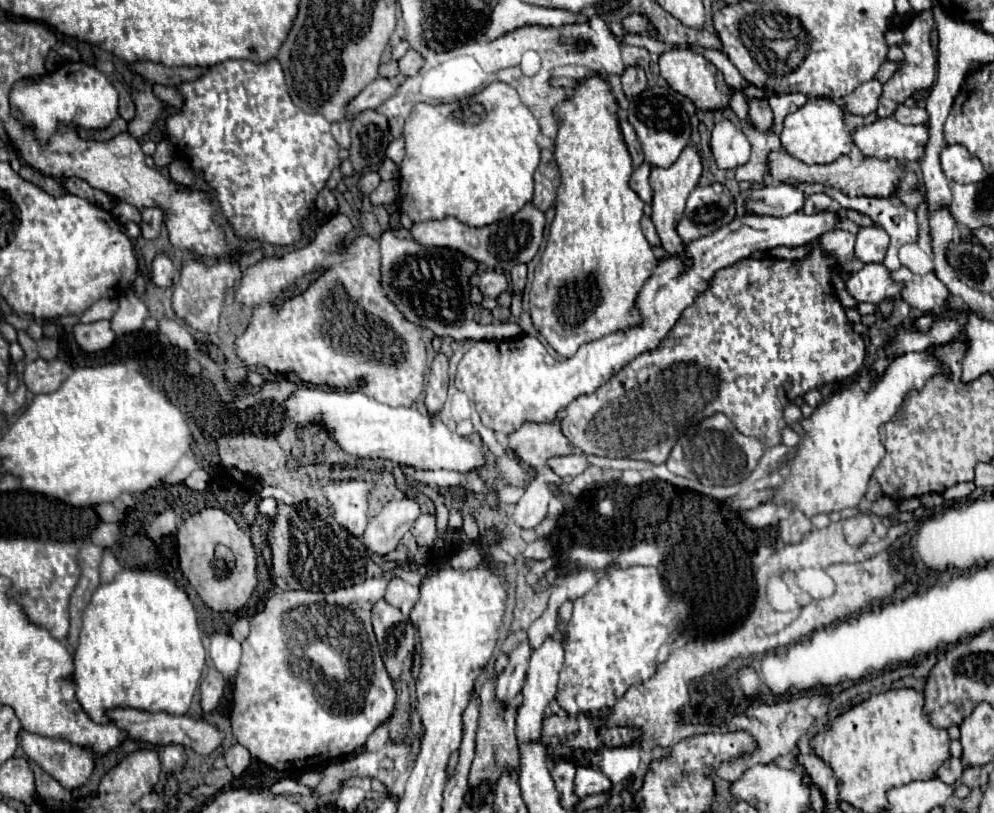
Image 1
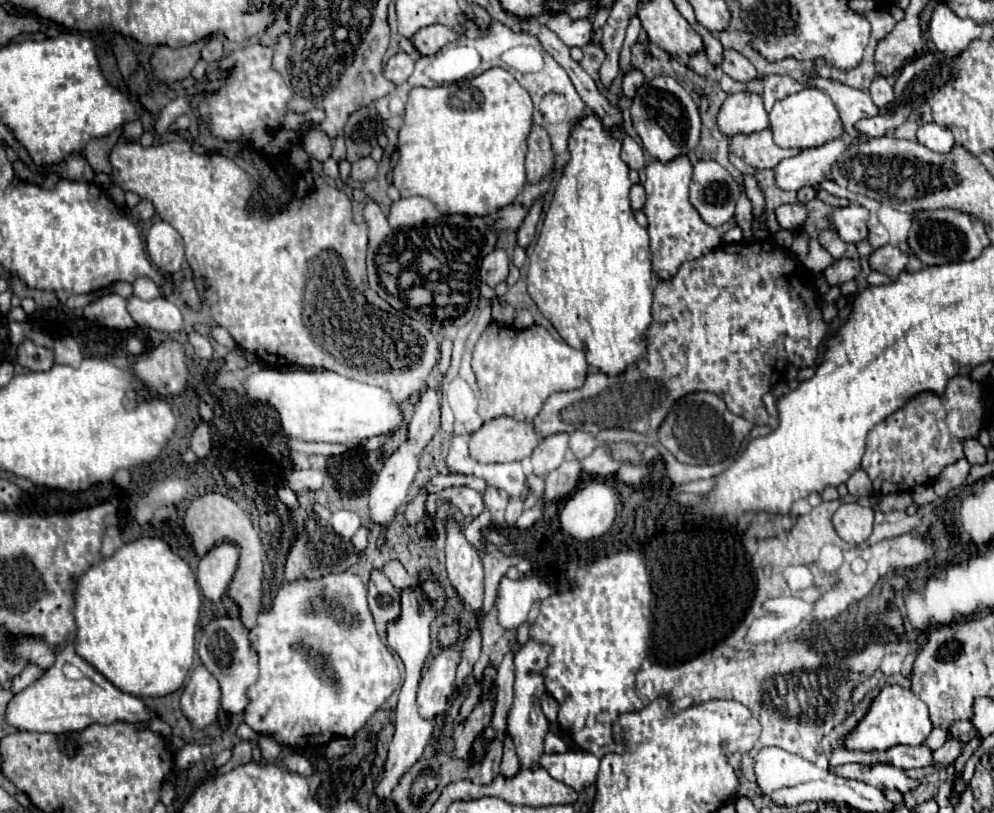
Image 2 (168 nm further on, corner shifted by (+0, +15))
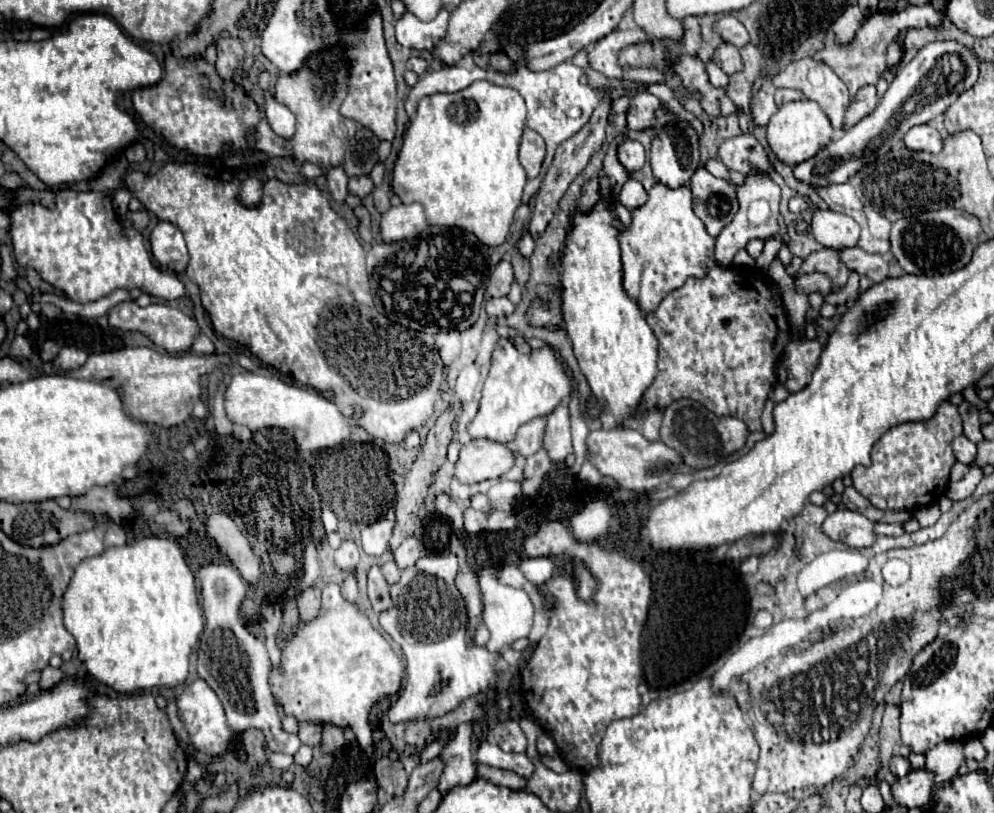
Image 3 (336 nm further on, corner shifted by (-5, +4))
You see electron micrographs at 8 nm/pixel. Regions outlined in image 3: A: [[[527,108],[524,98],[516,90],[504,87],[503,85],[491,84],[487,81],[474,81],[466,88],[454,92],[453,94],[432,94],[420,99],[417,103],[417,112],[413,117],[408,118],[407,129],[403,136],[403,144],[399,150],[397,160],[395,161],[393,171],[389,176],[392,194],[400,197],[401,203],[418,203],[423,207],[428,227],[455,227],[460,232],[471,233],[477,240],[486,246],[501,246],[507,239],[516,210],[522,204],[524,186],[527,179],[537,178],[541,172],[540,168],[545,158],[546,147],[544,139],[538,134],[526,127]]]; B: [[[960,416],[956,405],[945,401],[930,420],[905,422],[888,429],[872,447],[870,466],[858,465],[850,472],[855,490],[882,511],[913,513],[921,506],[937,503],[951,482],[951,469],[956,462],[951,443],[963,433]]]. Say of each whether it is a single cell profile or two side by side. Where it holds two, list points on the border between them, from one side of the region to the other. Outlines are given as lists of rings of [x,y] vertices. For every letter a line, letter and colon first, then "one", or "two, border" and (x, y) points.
A: two, border (525, 126), (520, 137), (517, 158), (527, 178)
B: one

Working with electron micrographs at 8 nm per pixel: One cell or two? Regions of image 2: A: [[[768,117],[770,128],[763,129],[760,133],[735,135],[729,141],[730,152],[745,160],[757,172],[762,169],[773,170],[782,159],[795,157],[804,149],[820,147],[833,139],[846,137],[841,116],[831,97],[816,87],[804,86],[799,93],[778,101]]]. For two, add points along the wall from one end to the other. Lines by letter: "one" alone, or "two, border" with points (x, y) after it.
A: two, border (770, 127), (772, 139), (777, 144), (801, 150)

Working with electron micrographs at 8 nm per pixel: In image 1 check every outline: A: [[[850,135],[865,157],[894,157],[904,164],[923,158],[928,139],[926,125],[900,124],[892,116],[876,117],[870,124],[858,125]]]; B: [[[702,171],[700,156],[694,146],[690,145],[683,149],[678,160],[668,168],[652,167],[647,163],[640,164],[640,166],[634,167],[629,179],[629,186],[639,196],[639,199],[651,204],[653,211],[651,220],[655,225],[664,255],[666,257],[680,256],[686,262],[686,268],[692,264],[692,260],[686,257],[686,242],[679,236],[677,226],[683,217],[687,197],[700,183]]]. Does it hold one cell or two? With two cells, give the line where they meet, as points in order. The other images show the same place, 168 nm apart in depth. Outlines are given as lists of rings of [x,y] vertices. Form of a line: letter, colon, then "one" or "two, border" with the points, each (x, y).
A: one
B: two, border (651, 166), (648, 175), (649, 185), (652, 190), (650, 202)

